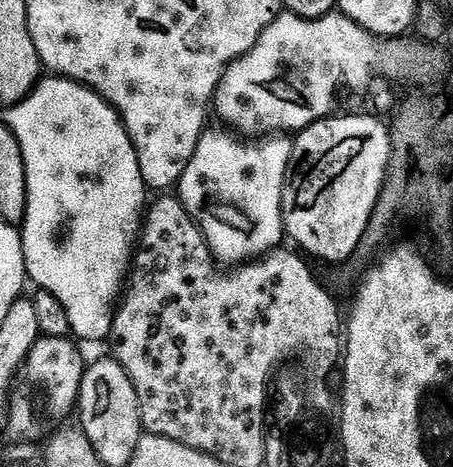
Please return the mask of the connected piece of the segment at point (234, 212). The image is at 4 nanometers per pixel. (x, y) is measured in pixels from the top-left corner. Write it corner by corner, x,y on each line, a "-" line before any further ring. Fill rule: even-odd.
205,131
180,179
179,200
223,261
244,262
259,257
285,239
280,203
293,141
284,134
272,134
268,138
239,140
228,132

